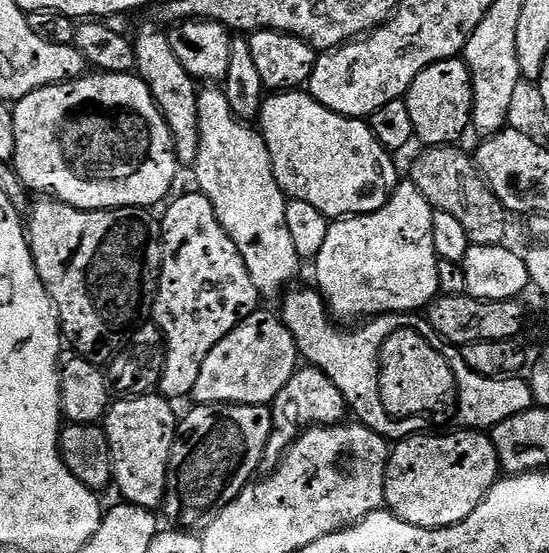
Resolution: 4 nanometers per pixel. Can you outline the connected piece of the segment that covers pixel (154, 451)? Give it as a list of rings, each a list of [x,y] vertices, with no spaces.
[[[157,392],[125,396],[110,405],[103,419],[103,429],[113,461],[113,482],[124,501],[131,506],[154,512],[162,509],[167,488],[167,468],[171,460],[171,448],[175,444],[179,414],[173,411],[174,403]]]

